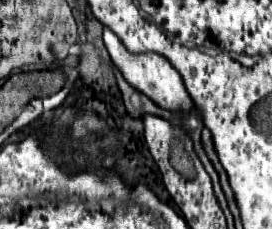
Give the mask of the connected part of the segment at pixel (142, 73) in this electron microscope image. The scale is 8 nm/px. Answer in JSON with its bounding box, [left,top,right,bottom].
[103,27,193,111]

